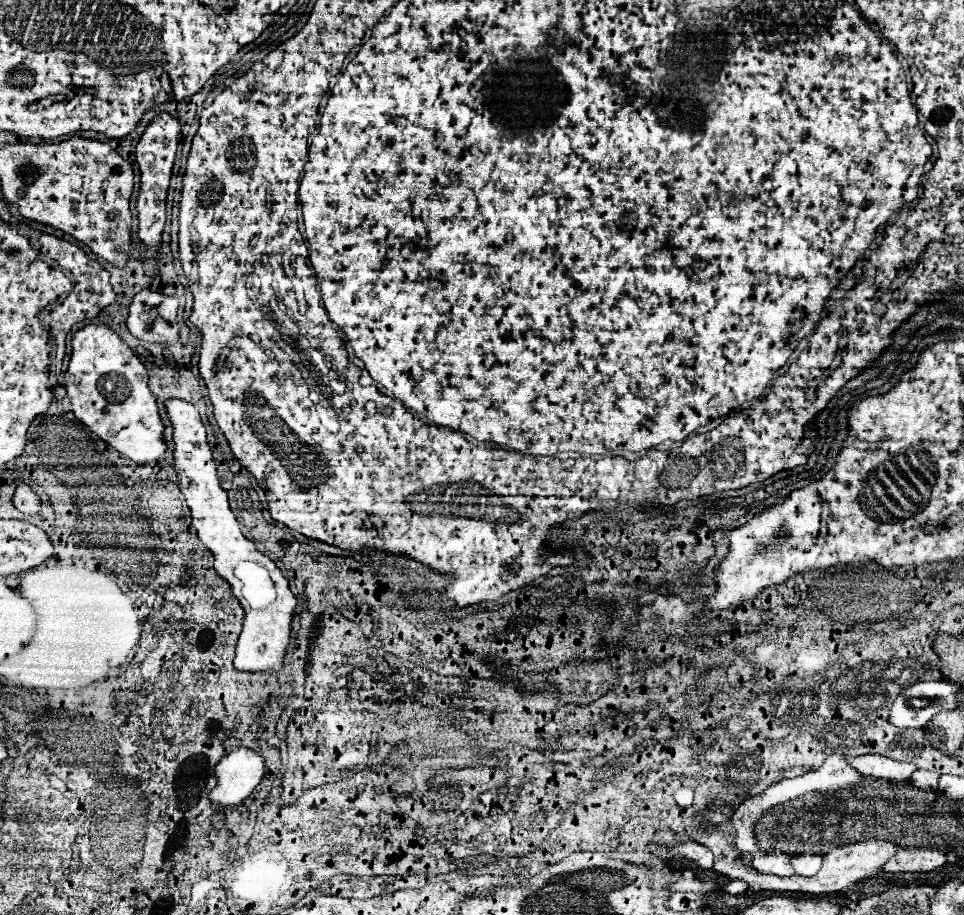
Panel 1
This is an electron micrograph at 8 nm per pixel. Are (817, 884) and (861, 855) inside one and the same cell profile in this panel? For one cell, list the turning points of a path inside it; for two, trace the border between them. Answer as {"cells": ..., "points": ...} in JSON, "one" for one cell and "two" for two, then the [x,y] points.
{"cells":"one","points":[[835,876]]}

